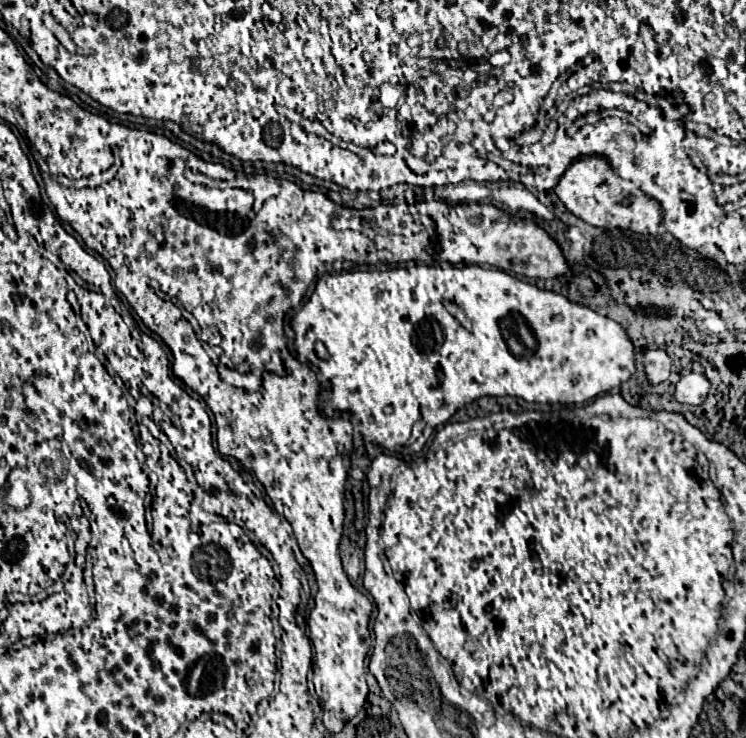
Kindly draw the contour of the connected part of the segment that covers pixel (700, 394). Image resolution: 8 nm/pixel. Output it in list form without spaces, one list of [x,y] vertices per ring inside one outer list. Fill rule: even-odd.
[[[687,374],[683,376],[679,382],[677,382],[677,388],[675,388],[675,400],[681,402],[681,404],[703,404],[705,398],[707,398],[707,392],[709,392],[709,380],[701,374]]]

